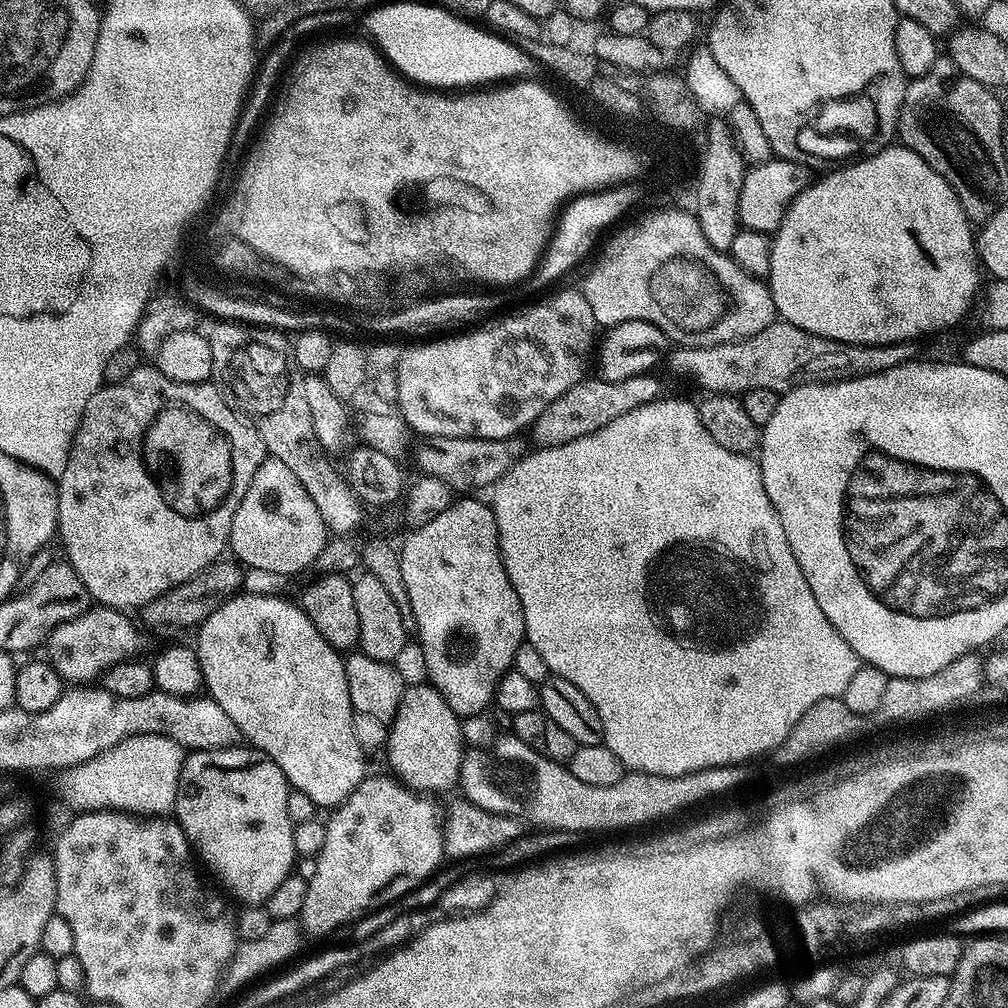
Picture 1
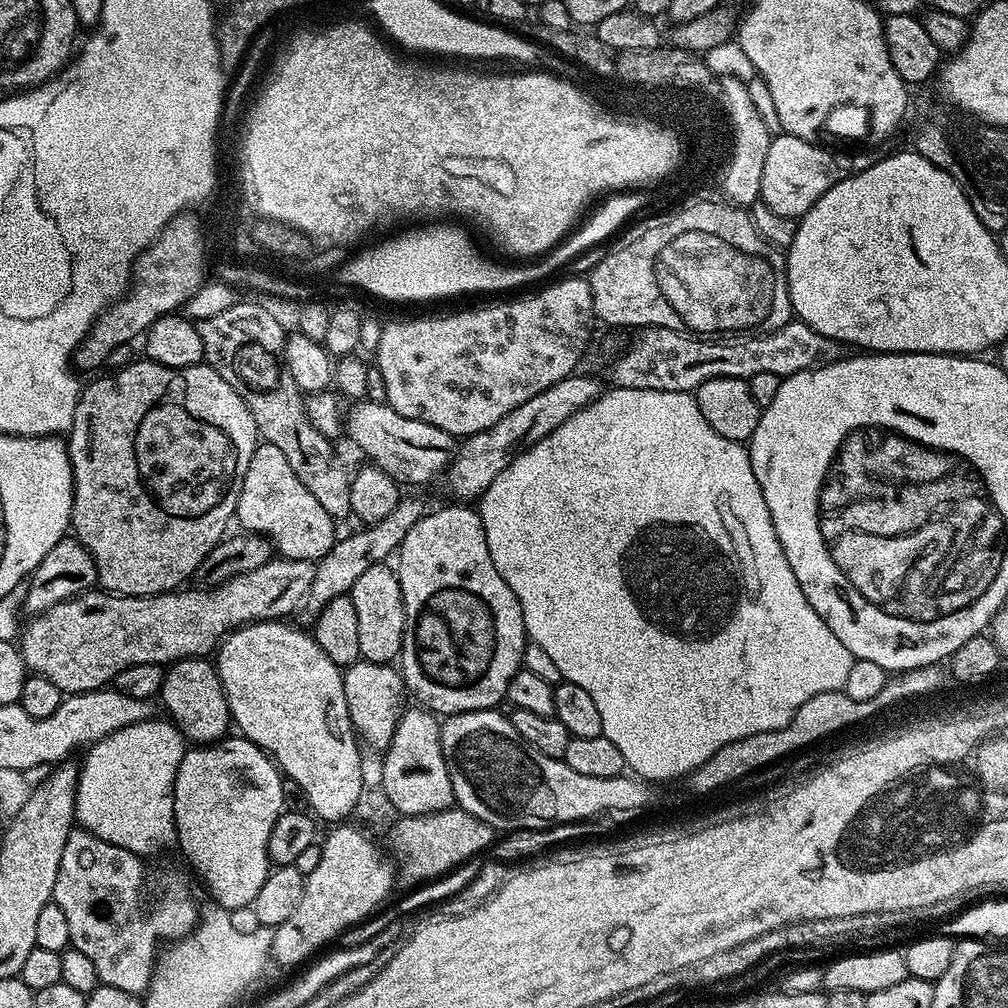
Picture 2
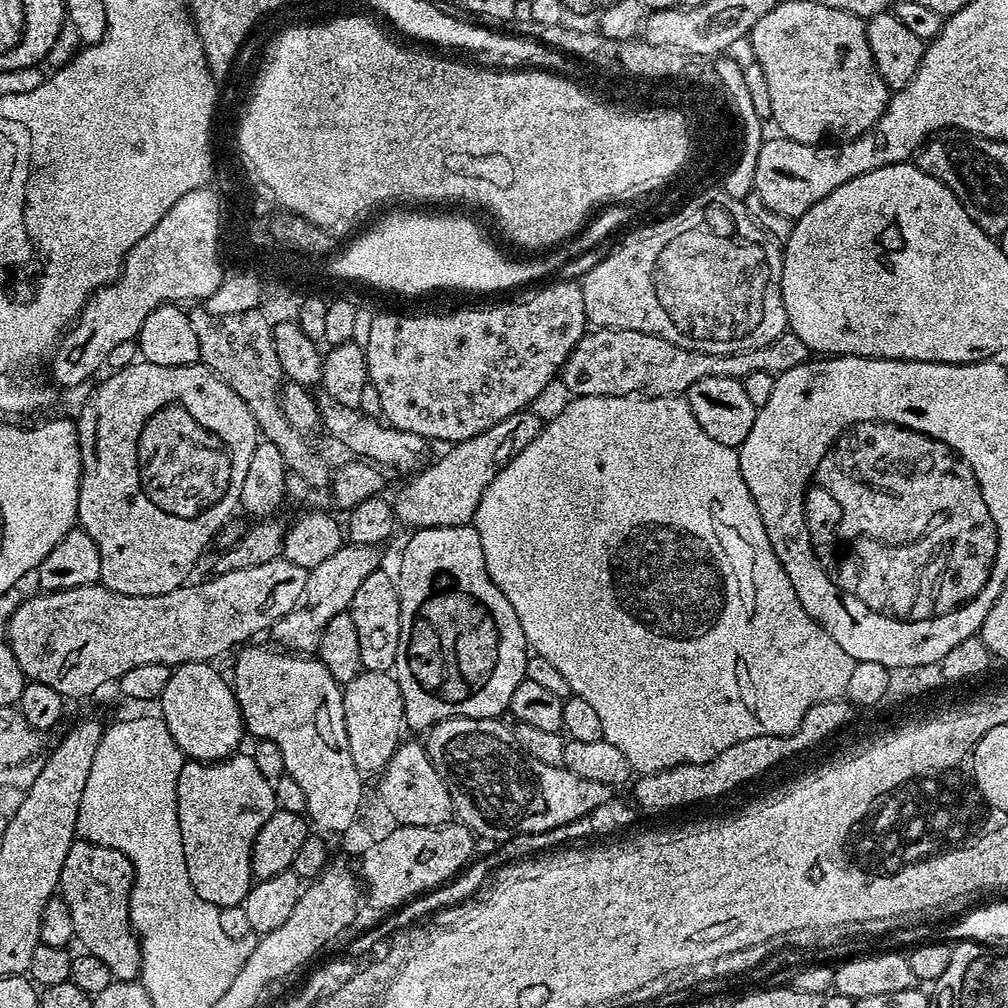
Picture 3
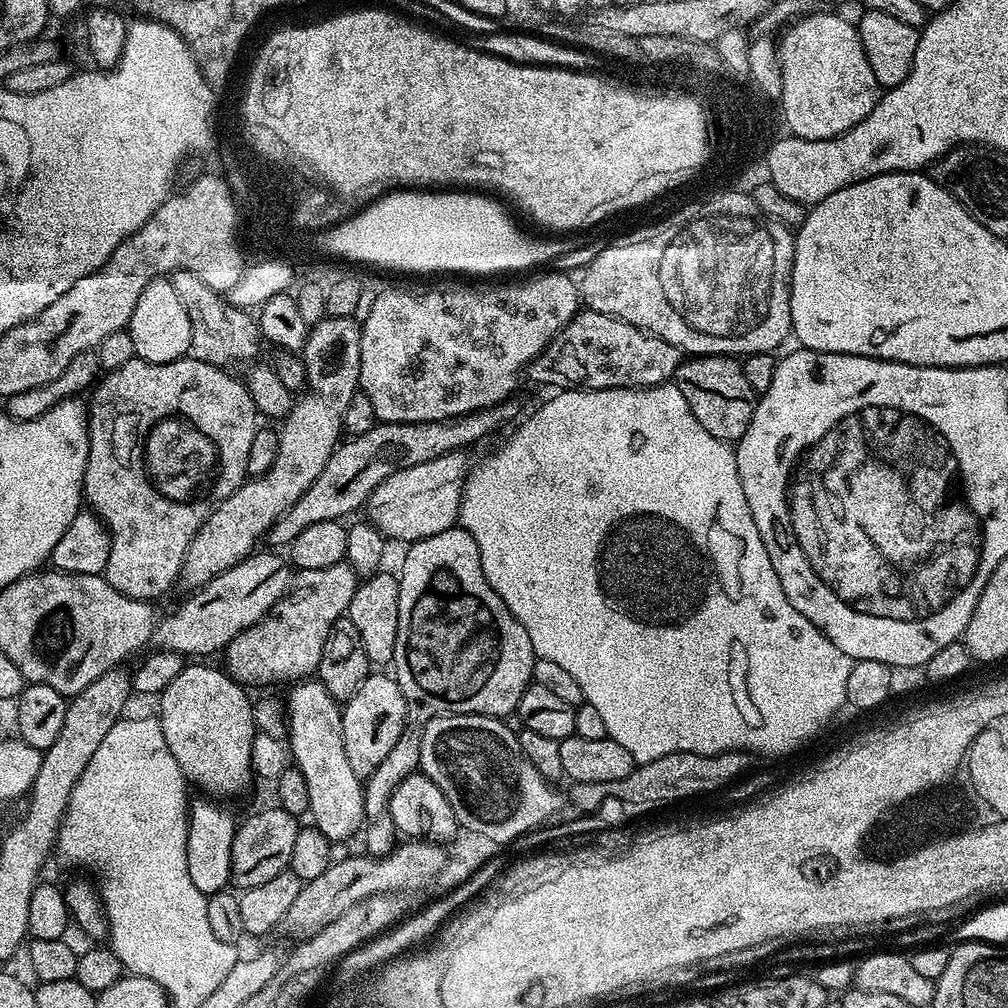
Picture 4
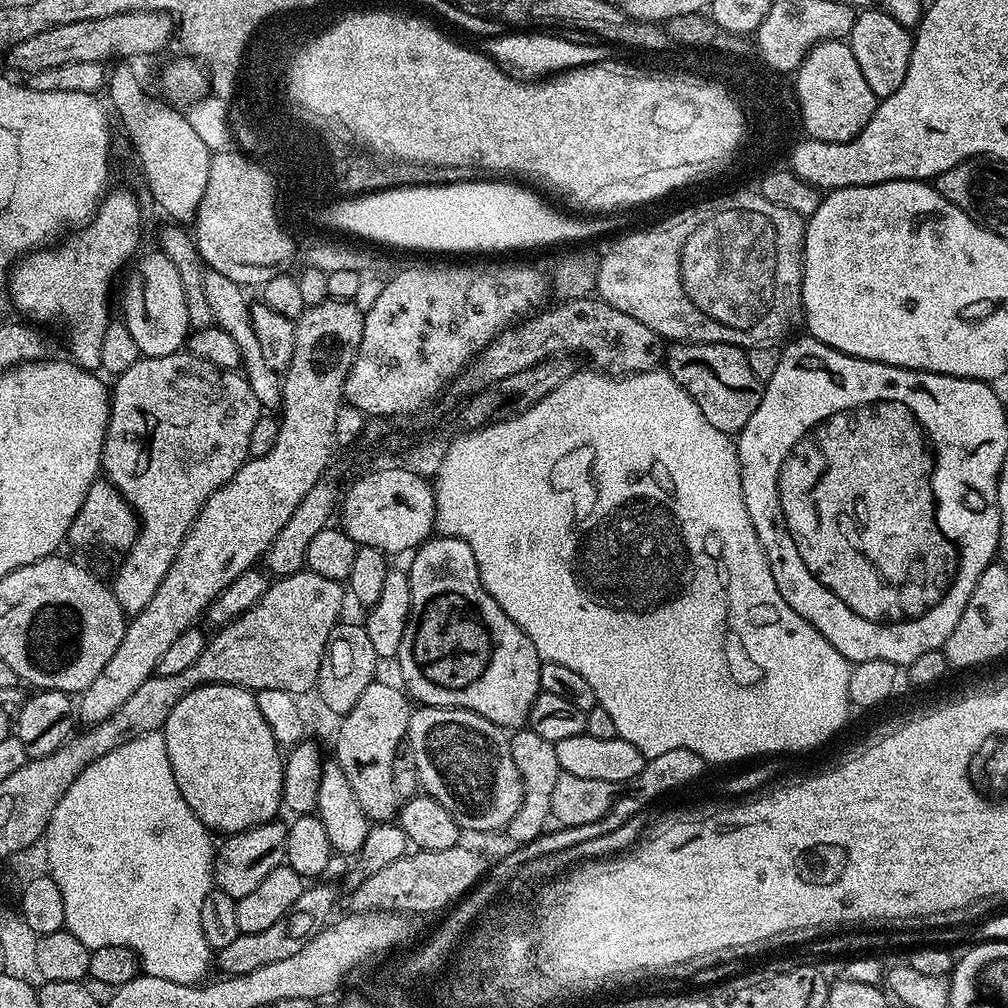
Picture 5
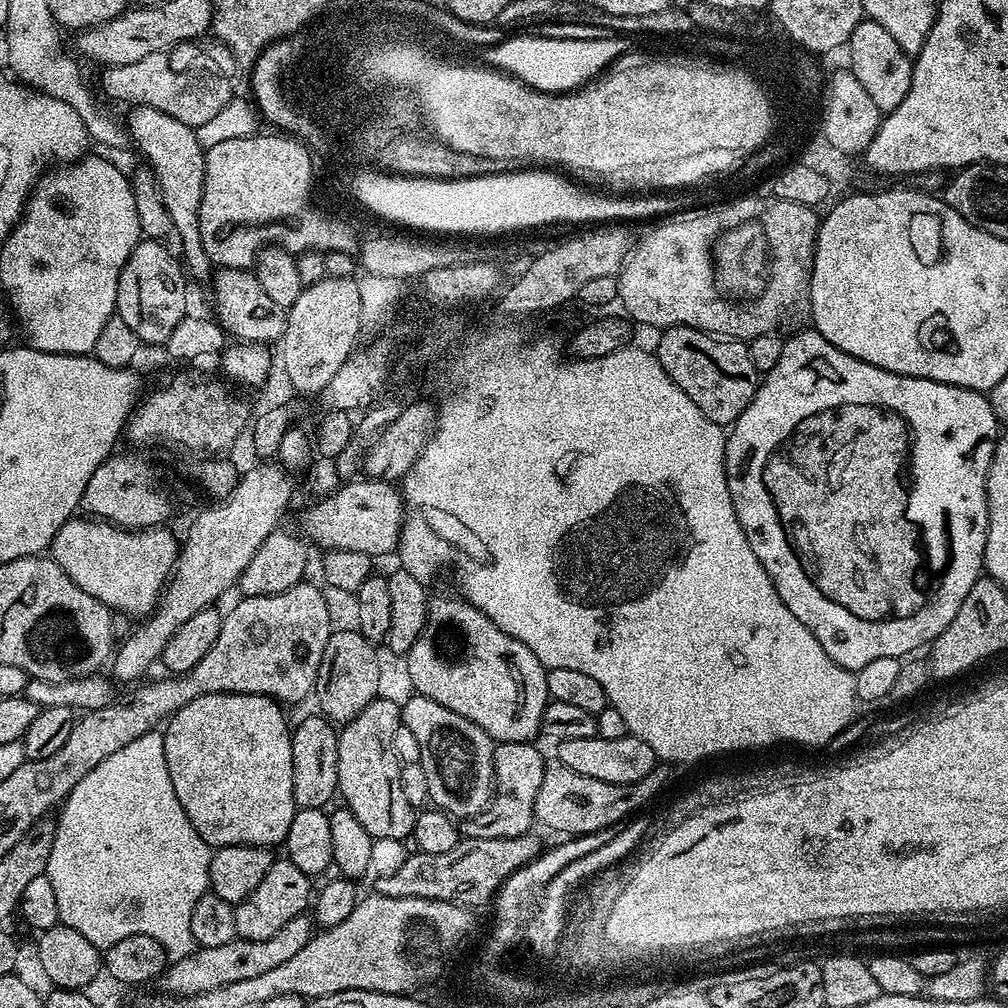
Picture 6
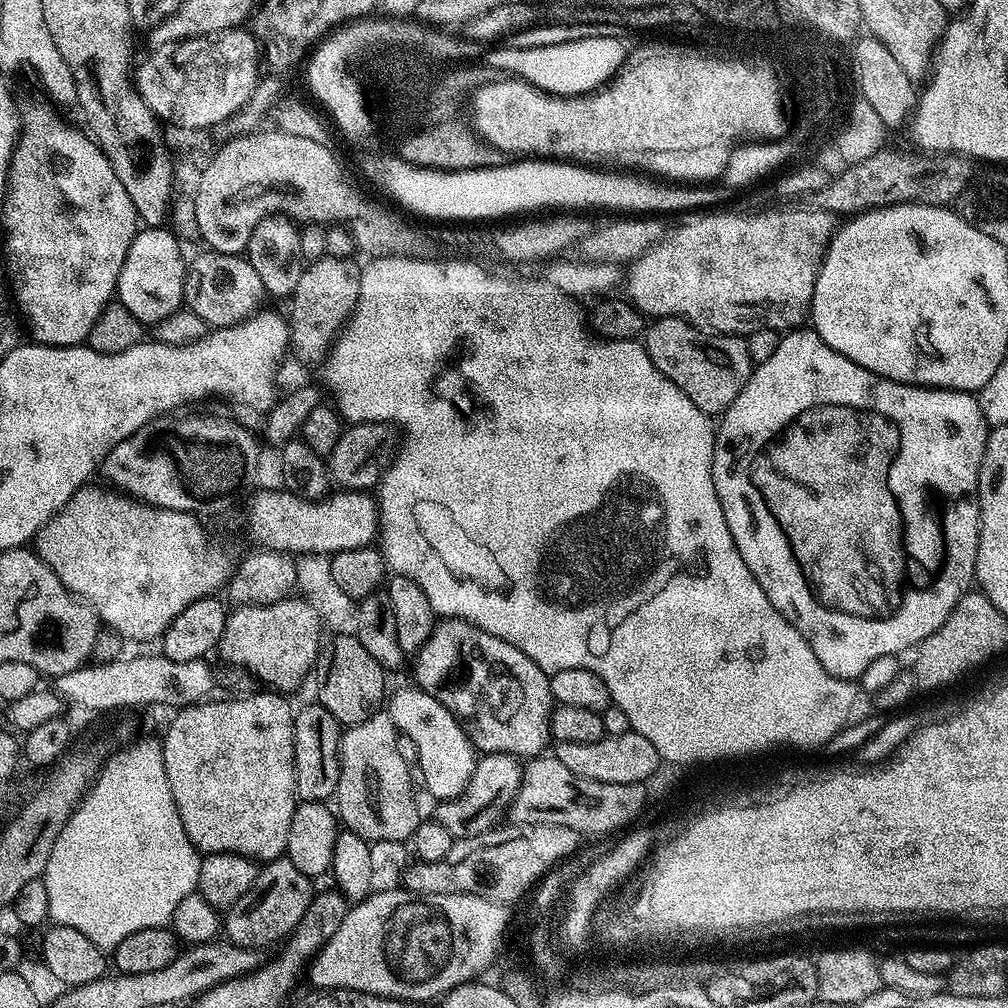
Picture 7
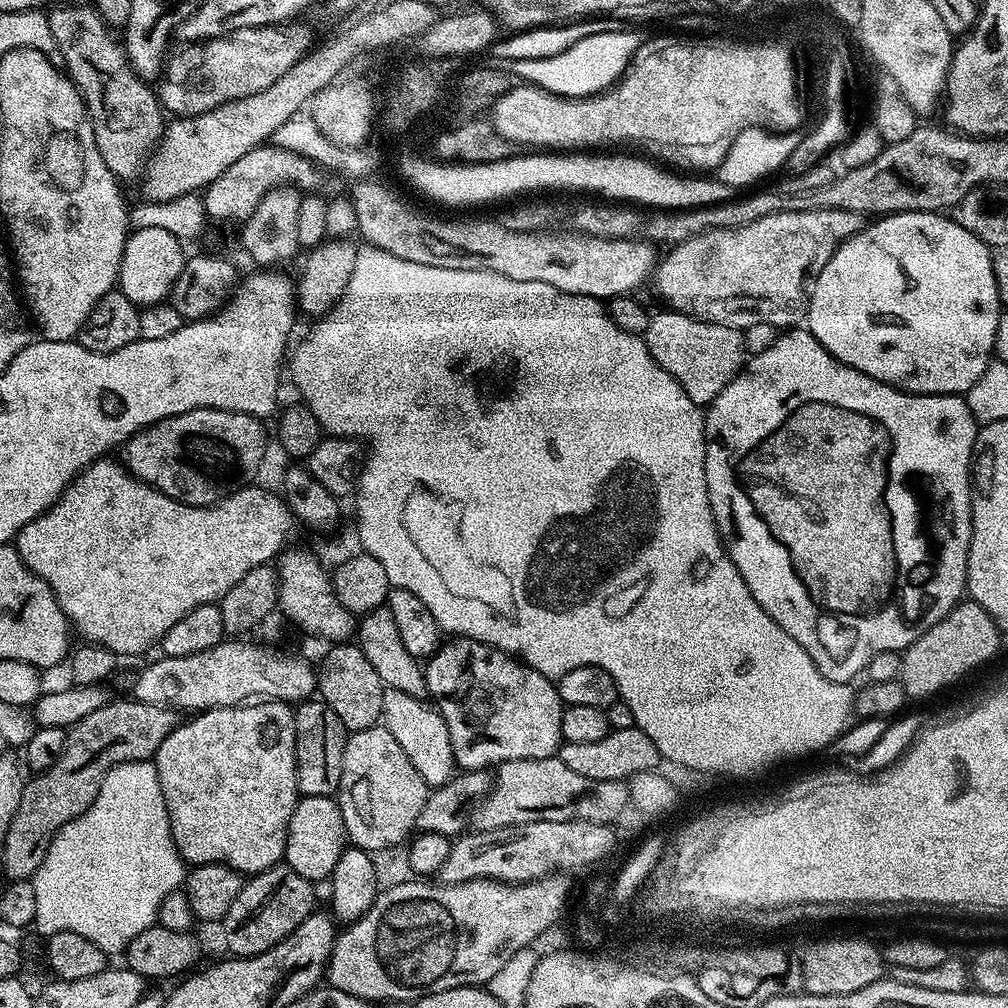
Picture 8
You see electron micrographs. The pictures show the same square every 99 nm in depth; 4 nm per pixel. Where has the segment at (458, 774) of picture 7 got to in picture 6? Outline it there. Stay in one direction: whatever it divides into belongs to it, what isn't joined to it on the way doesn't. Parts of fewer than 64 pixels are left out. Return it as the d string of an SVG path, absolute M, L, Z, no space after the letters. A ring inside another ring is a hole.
M412 694L402 704L402 724L412 735L416 748L420 751L420 768L424 771L424 784L428 787L431 803L441 812L447 812L453 818L460 816L476 816L484 807L494 800L494 781L496 763L494 762L494 741L491 740L474 722L462 718L462 714L454 714L446 706L434 702L419 694Z

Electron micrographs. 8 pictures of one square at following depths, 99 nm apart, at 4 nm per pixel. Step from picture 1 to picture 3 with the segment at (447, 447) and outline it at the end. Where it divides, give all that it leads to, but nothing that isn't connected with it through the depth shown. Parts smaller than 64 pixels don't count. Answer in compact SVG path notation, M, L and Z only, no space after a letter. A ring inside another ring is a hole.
M335 402L329 405L329 408L324 408L322 412L322 428L325 428L342 447L349 448L353 457L369 461L384 470L393 468L394 471L401 472L404 478L411 477L425 467L429 459L430 444L423 436L391 427L379 419L364 416L359 410L344 408Z

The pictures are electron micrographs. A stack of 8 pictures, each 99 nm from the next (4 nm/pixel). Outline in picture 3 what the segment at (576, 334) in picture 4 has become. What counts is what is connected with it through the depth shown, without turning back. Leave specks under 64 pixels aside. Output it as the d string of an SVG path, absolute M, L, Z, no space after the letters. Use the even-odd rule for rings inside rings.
M596 328L589 331L585 336L581 338L574 346L574 350L566 358L564 367L560 370L558 377L559 383L564 383L564 388L573 397L577 396L639 396L641 398L647 398L650 396L679 396L687 393L690 386L694 386L694 382L698 382L698 378L708 378L710 376L721 376L722 378L734 378L735 380L743 380L745 376L750 375L752 372L771 372L773 374L779 374L790 370L794 366L799 364L805 364L810 359L810 349L806 346L806 342L802 342L802 338L798 338L790 330L783 332L778 339L774 342L770 342L766 346L761 348L755 348L749 352L731 352L730 354L706 354L705 352L691 352L686 350L682 346L674 346L674 342L666 342L666 338L658 338L654 334L646 334L645 332L639 332L638 330L618 330L617 328Z

